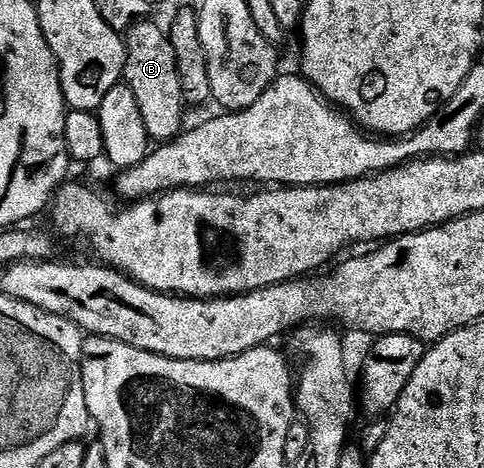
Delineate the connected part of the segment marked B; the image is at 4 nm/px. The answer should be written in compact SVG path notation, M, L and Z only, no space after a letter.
M142 20L135 26L129 27L124 35L125 39L125 72L123 75L124 85L128 86L131 96L135 96L135 104L139 106L139 116L143 118L143 124L150 139L154 143L164 144L173 141L178 134L182 133L181 117L185 114L185 98L181 95L181 76L177 72L179 59L176 52L171 48L171 40L164 29L161 30L150 20Z

